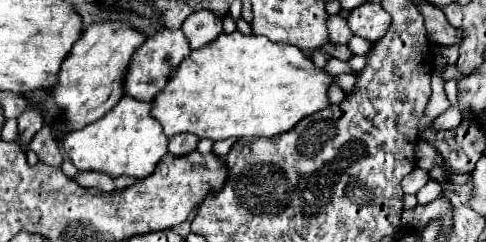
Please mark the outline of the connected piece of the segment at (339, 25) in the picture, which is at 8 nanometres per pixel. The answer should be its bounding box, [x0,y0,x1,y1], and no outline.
[328,16,354,44]

